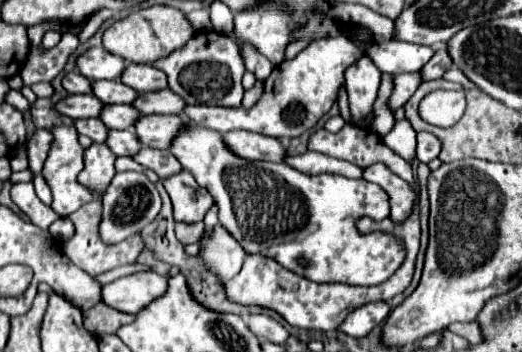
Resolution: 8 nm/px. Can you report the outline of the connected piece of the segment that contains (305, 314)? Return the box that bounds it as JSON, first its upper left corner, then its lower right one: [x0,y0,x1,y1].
[225,199,421,331]

